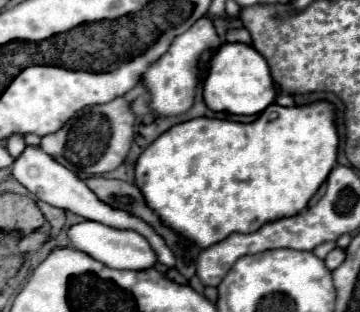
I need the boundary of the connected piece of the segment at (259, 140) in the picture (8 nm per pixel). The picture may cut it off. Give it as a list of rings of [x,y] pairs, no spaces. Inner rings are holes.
[[[325,101],[289,109],[269,105],[253,123],[199,117],[171,127],[139,155],[135,183],[165,227],[207,249],[231,233],[253,233],[265,223],[301,213],[335,167],[337,143],[333,107]]]

